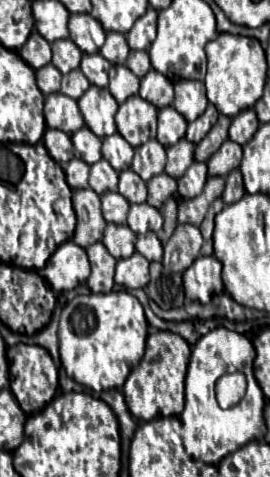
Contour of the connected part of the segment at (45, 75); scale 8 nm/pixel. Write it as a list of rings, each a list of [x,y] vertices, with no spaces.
[[[47,64],[43,68],[39,68],[35,72],[37,76],[37,86],[43,94],[53,94],[53,92],[59,92],[59,86],[61,86],[61,72],[53,66],[53,64]]]

